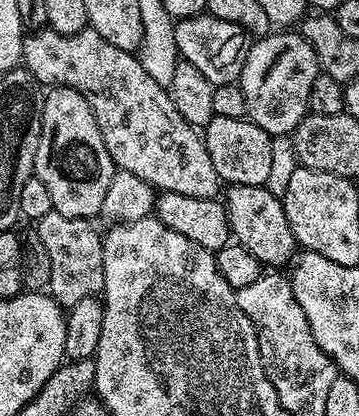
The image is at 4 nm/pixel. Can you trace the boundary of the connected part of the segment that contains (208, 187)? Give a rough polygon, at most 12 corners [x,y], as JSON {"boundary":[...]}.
{"boundary":[[90,26],[24,35],[40,85],[81,93],[118,171],[216,198],[192,124]]}

